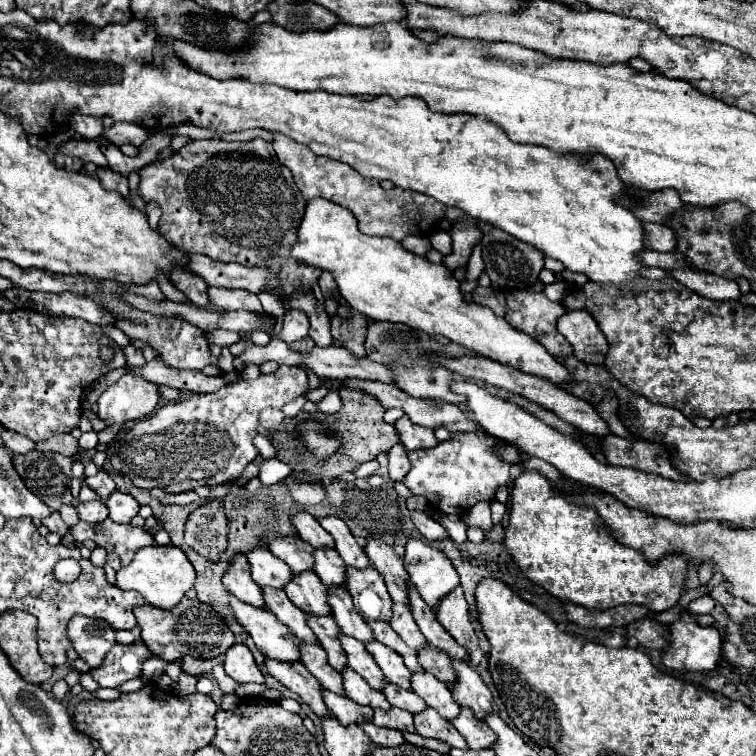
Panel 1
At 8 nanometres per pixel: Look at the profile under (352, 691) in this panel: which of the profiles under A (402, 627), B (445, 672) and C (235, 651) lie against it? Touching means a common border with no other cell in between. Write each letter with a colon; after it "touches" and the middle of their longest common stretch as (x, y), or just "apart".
A: apart
B: apart
C: apart

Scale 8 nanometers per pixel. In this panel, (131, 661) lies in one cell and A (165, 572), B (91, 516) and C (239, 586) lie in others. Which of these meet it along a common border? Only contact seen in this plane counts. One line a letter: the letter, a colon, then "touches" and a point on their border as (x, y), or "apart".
A: apart
B: apart
C: apart

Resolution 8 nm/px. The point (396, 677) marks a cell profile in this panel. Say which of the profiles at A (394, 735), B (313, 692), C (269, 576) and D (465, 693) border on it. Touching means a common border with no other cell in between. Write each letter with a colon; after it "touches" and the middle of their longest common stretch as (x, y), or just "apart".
A: apart
B: apart
C: apart
D: apart

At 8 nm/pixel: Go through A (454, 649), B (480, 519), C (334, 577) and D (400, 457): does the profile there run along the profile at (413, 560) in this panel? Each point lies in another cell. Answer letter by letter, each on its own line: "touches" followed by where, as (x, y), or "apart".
A: touches (421, 595)
B: apart
C: apart
D: apart

